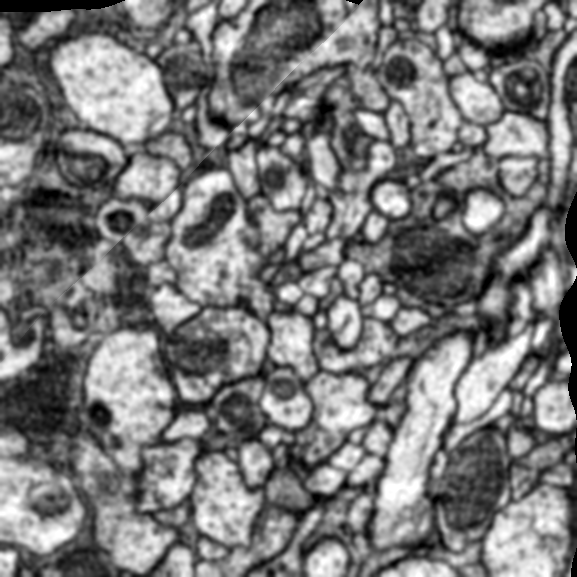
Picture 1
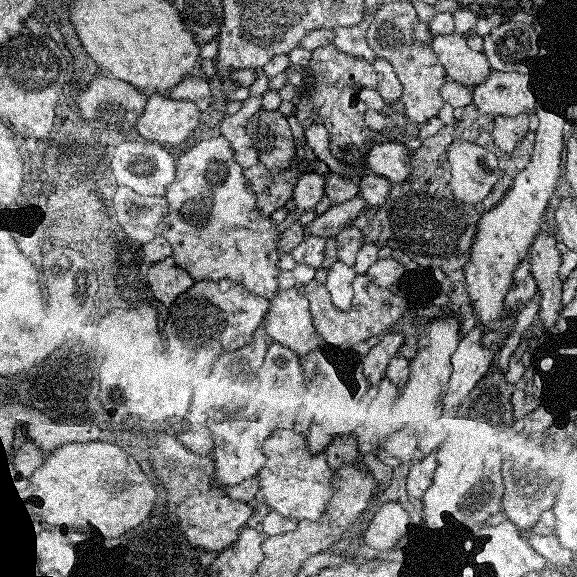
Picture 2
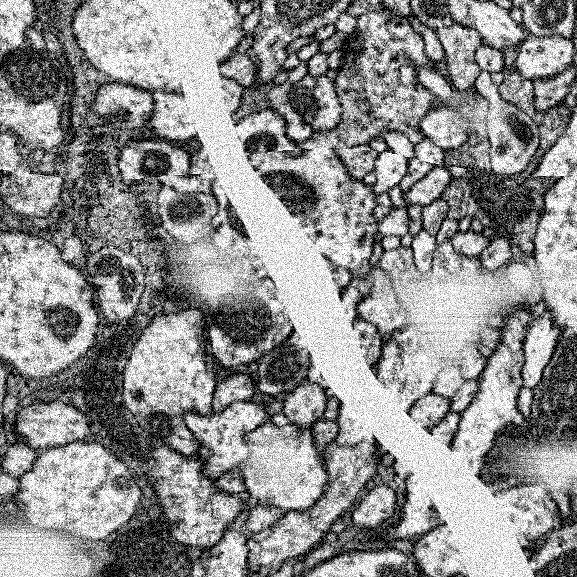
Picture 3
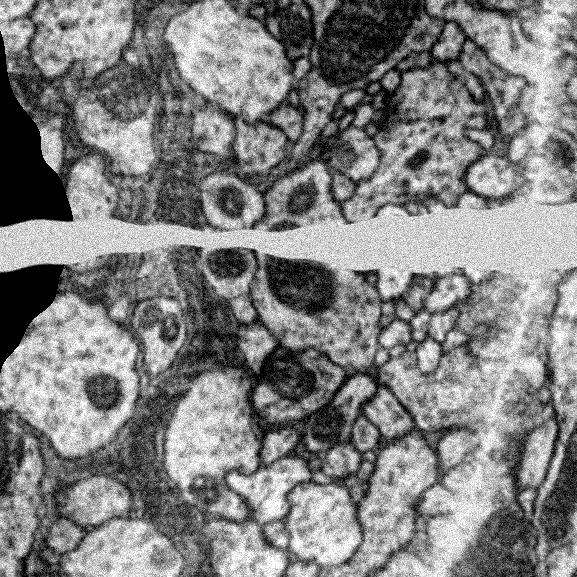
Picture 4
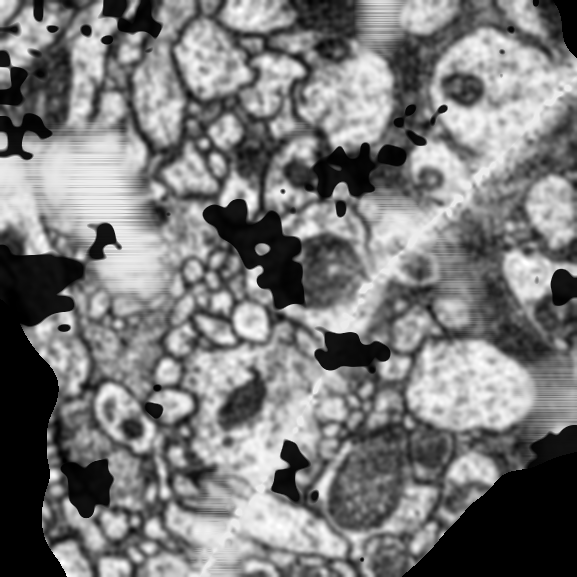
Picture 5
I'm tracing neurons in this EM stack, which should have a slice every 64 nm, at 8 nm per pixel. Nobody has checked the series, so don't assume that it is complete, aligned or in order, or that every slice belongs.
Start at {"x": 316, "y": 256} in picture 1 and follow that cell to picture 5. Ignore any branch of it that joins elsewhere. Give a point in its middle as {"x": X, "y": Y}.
{"x": 179, "y": 339}

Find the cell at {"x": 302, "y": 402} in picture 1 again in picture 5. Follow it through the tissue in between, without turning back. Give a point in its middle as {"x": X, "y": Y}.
{"x": 217, "y": 166}

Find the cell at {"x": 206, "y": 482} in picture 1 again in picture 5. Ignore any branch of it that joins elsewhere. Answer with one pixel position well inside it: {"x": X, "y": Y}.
{"x": 212, "y": 66}

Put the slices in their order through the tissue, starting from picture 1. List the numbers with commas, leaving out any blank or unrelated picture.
1, 2, 3, 4, 5

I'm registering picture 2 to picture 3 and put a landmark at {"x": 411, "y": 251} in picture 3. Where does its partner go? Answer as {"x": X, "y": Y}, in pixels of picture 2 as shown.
{"x": 327, "y": 280}

